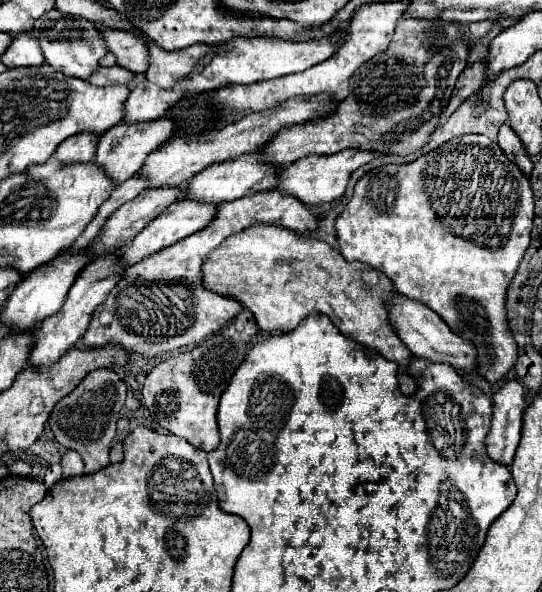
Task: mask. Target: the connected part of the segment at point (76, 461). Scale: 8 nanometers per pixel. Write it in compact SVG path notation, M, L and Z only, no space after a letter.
M68 449L64 453L64 457L62 457L62 471L64 471L64 477L82 475L84 473L84 461L82 461L82 457L76 451Z

